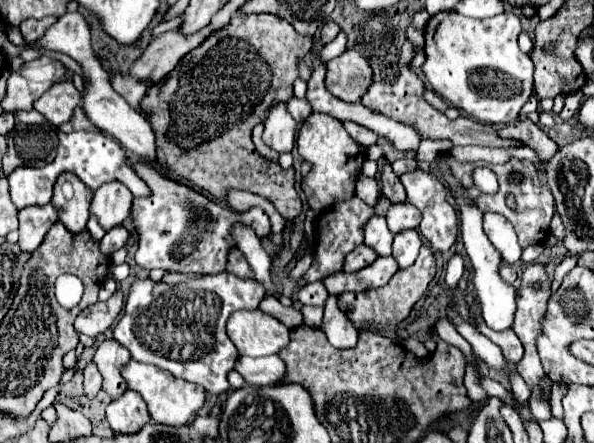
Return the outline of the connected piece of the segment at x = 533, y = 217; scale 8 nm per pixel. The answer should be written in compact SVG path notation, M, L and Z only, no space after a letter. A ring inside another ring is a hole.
M510 159L510 161L502 163L502 165L488 163L488 167L498 175L500 189L498 189L496 195L480 195L476 205L482 211L502 213L514 225L518 241L520 241L522 247L544 243L546 237L548 237L550 221L554 217L554 197L552 197L548 185L544 183L544 179L540 177L540 173L536 171L536 167L530 161L520 161L520 159ZM508 195L514 195L514 207L506 205Z

